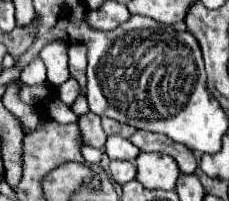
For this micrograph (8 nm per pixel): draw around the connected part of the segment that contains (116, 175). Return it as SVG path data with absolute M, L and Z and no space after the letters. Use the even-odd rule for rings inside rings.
M110 161L110 175L116 183L124 185L136 177L136 165L132 161Z

